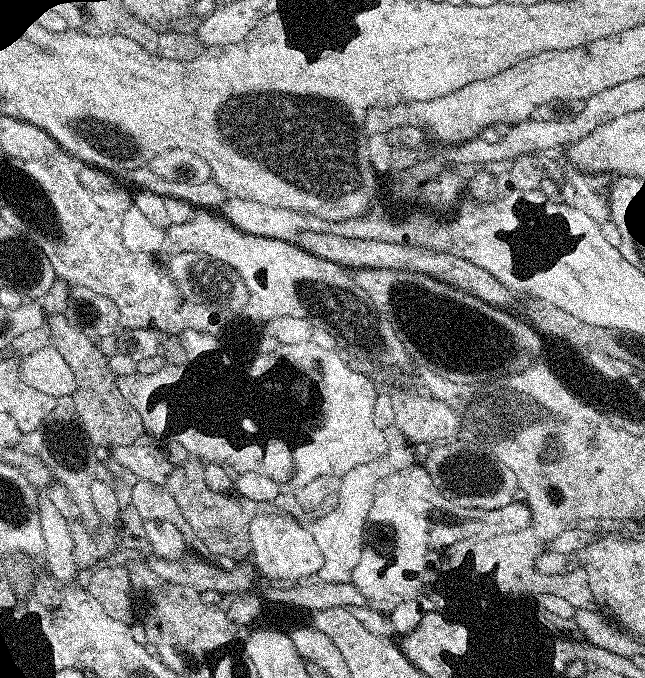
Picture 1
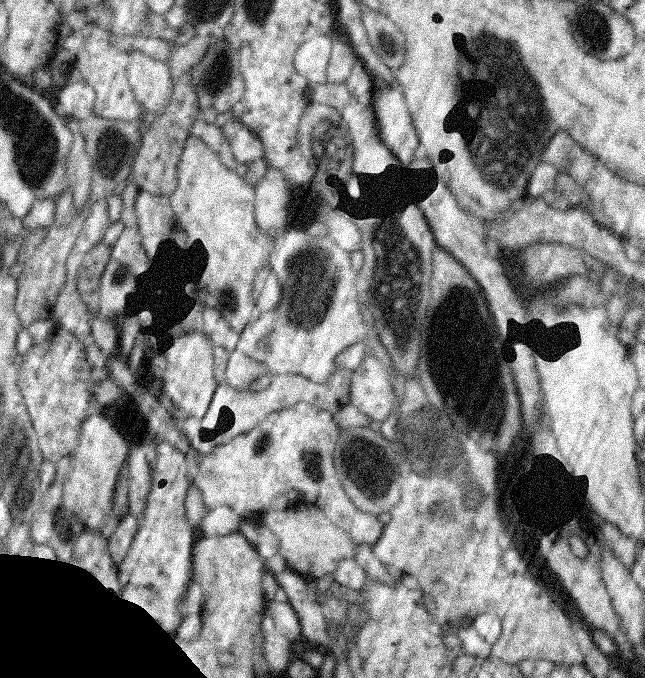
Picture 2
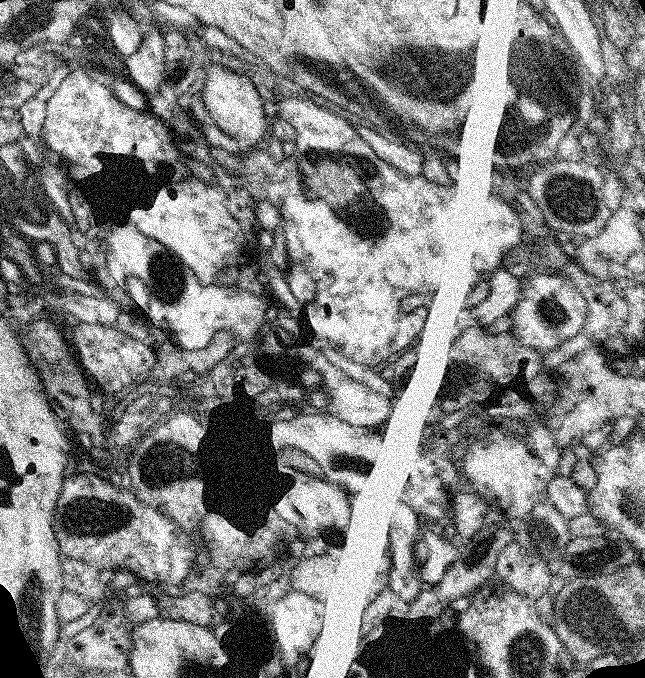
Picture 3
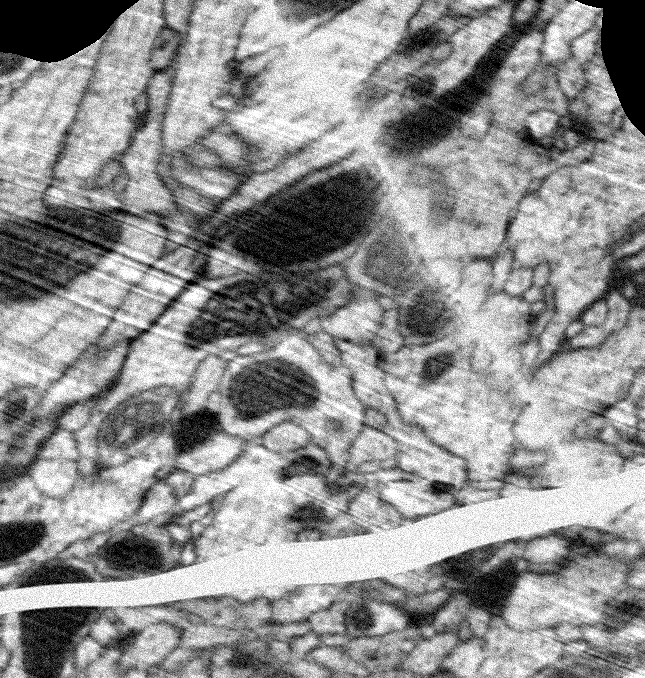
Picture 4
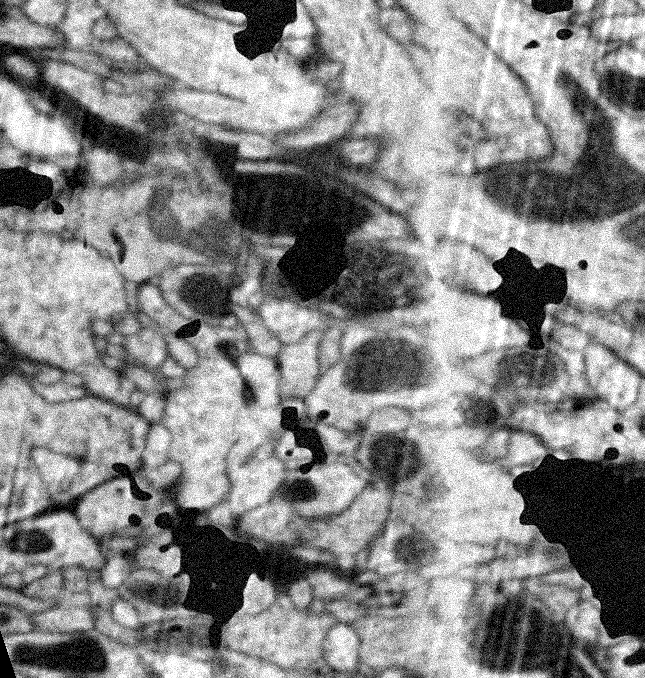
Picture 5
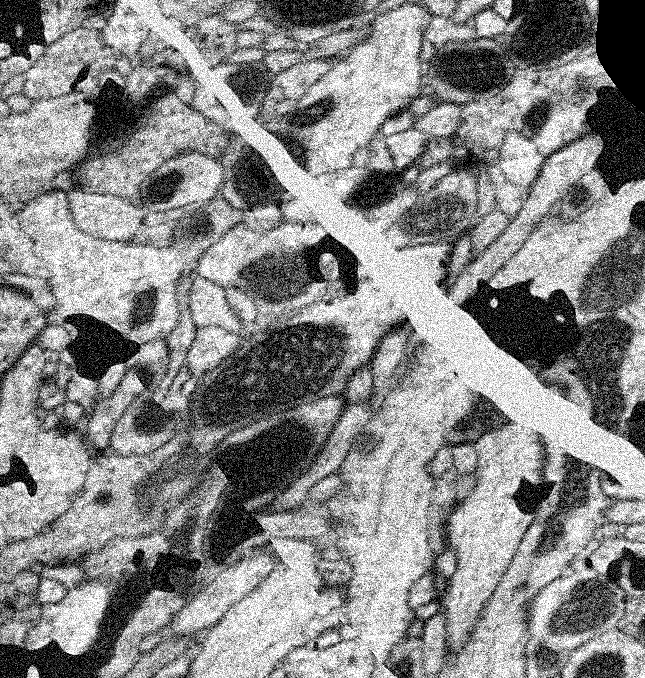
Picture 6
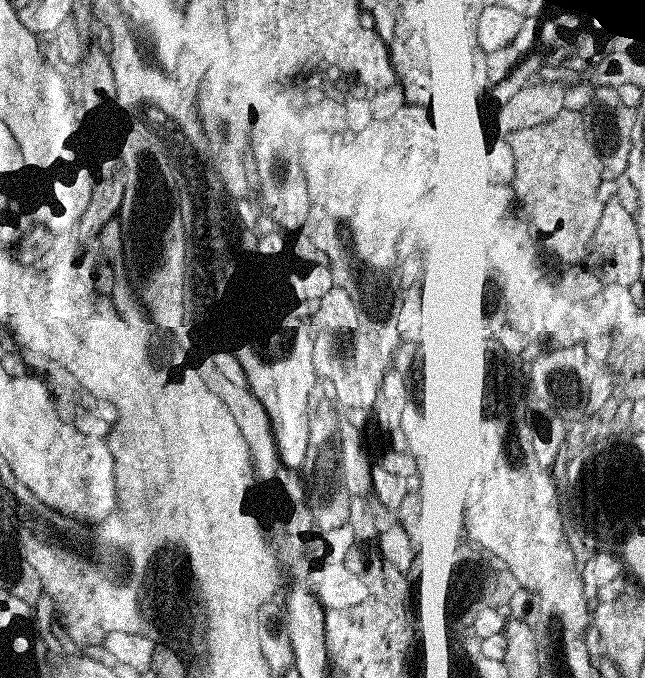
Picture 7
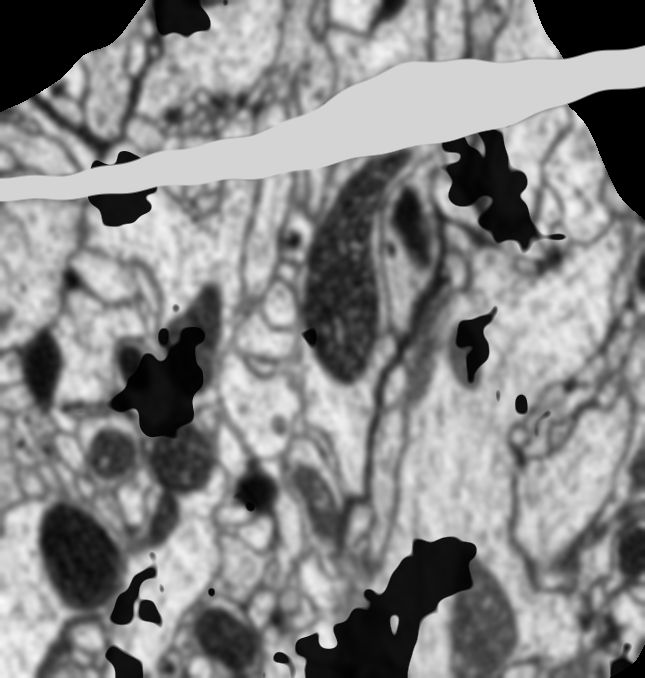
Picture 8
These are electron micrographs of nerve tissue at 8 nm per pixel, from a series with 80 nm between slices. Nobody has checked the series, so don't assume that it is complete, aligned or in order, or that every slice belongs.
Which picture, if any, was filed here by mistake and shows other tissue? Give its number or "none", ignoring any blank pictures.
3

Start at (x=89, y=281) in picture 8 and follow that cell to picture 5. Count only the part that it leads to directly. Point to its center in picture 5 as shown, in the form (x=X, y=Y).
(x=251, y=485)

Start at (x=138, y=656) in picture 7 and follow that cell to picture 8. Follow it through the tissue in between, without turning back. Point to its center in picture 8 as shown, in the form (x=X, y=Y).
(x=517, y=677)

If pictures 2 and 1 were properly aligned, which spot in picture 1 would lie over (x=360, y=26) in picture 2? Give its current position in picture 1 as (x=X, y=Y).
(x=145, y=178)

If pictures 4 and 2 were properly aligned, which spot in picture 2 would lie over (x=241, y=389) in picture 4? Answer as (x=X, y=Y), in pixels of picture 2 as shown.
(x=317, y=260)

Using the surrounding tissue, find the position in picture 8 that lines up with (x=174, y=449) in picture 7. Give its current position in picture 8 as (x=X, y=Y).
(x=467, y=473)

